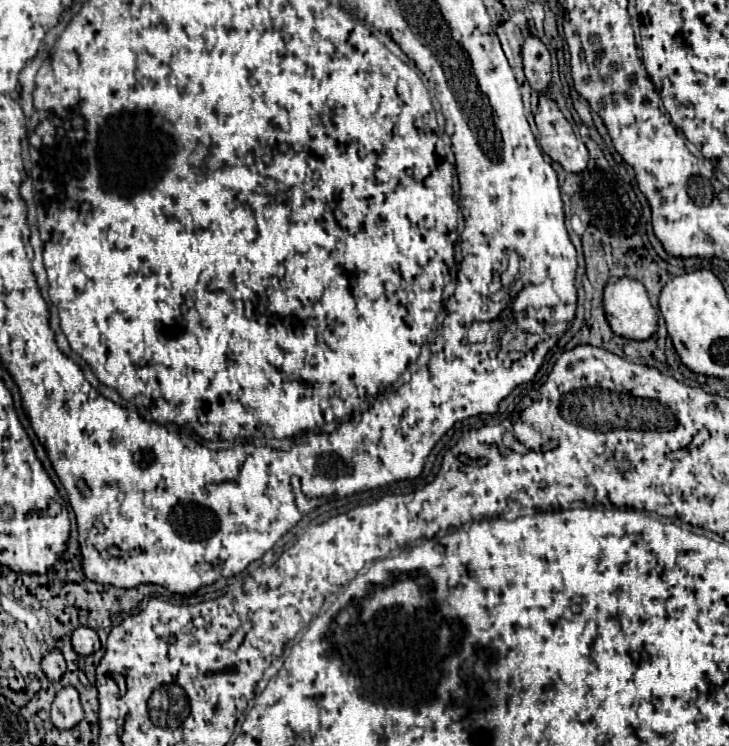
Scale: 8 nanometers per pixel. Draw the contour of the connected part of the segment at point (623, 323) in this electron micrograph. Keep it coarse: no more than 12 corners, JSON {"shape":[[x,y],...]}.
{"shape":[[638,280],[608,282],[604,310],[618,336],[646,340],[658,314]]}

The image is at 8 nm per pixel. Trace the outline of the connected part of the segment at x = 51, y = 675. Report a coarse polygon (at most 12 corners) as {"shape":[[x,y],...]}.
{"shape":[[58,648],[42,658],[42,670],[48,680],[60,680],[66,670]]}

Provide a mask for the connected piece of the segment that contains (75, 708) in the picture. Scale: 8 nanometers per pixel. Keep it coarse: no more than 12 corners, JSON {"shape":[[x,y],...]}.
{"shape":[[64,686],[52,702],[50,718],[68,730],[84,718],[74,686]]}

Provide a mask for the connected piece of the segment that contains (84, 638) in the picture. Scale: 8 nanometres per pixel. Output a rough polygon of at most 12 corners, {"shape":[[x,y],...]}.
{"shape":[[80,626],[72,632],[72,646],[80,656],[100,650],[96,630]]}

